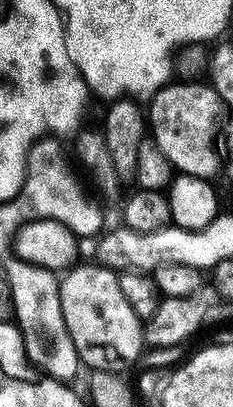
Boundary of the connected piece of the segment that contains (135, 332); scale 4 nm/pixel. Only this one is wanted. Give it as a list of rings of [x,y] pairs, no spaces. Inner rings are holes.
[[[99,264],[80,265],[73,265],[60,278],[60,303],[66,332],[70,332],[70,340],[74,340],[80,361],[89,371],[127,371],[127,366],[134,365],[140,353],[146,350],[142,319],[136,315],[134,308],[130,308],[126,296],[122,296],[117,271]]]

